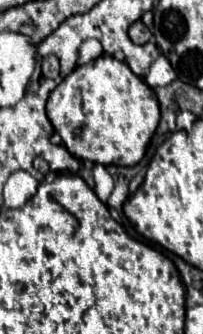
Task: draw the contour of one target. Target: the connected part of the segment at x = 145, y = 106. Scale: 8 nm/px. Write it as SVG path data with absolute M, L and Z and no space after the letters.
M112 55L98 57L86 65L76 67L48 97L46 105L48 119L56 133L62 137L66 149L80 161L92 161L100 165L136 165L150 145L150 139L160 121L160 107L154 89L148 89L142 77L134 75L124 61Z

